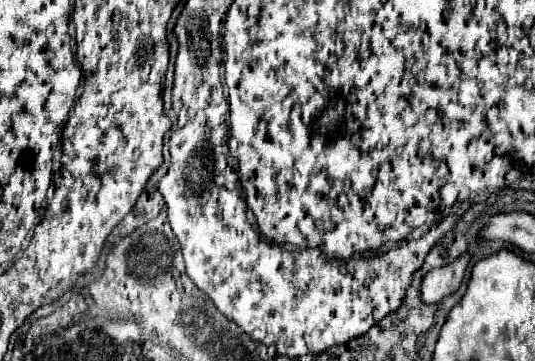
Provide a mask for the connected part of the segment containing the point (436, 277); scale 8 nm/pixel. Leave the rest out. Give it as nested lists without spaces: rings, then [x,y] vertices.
[[[465,254],[449,266],[427,272],[421,280],[421,302],[423,304],[439,304],[443,298],[451,296],[463,280],[467,262],[469,262],[469,256]]]

